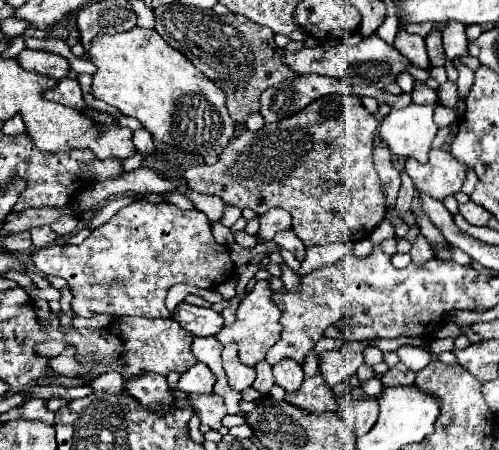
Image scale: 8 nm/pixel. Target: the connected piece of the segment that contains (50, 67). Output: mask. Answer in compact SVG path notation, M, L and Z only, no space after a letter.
M24 50L18 56L20 66L24 66L30 72L38 72L44 76L52 76L56 80L62 80L70 72L70 64L64 56L52 54L52 52L42 52L42 50Z

